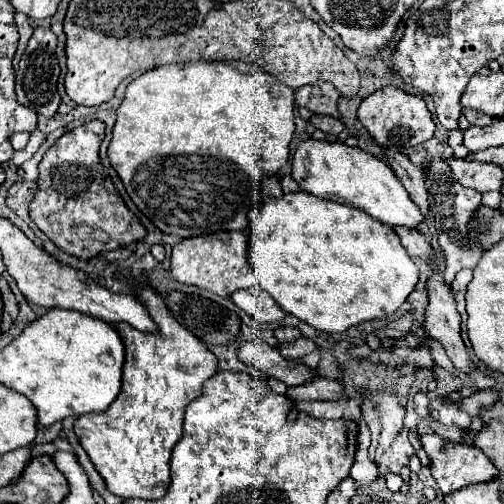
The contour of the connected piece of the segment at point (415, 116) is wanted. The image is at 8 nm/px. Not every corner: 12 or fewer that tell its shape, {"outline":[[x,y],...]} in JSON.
{"outline":[[375,90],[357,116],[375,144],[397,152],[429,140],[419,94]]}

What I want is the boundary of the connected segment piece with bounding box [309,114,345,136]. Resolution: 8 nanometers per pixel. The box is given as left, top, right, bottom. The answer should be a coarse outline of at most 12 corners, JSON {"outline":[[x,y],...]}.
{"outline":[[311,116],[317,130],[335,136],[345,128],[341,120],[331,116]]}

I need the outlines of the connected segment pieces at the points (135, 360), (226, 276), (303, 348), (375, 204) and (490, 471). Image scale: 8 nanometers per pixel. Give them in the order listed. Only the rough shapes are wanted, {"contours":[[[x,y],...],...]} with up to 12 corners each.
{"contours":[[[135,282],[159,334],[117,330],[123,386],[73,432],[111,494],[165,496],[217,356]],[[249,236],[181,240],[171,276],[219,296],[255,286]],[[307,338],[281,344],[279,352],[287,360],[299,360],[317,346]],[[307,138],[291,176],[303,192],[391,228],[421,210],[383,160]],[[419,434],[443,494],[499,470],[475,446]]]}

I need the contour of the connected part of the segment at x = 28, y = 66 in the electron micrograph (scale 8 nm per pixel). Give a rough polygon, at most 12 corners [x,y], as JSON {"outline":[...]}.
{"outline":[[35,28],[19,60],[17,100],[55,116],[57,36]]}

